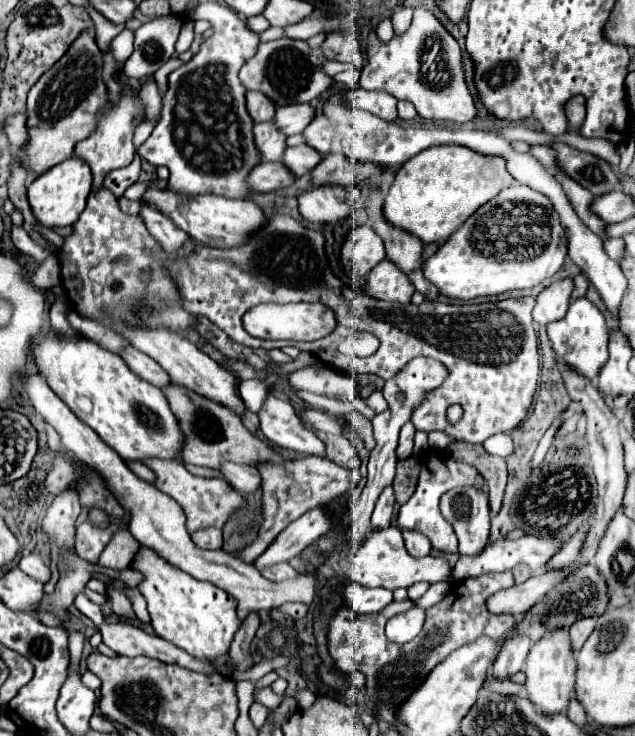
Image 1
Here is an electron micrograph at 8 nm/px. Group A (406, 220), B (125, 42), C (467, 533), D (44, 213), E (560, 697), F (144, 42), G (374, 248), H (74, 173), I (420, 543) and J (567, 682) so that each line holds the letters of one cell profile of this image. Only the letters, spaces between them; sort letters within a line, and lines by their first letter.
A
B
C
D H
E J
F
G
I

